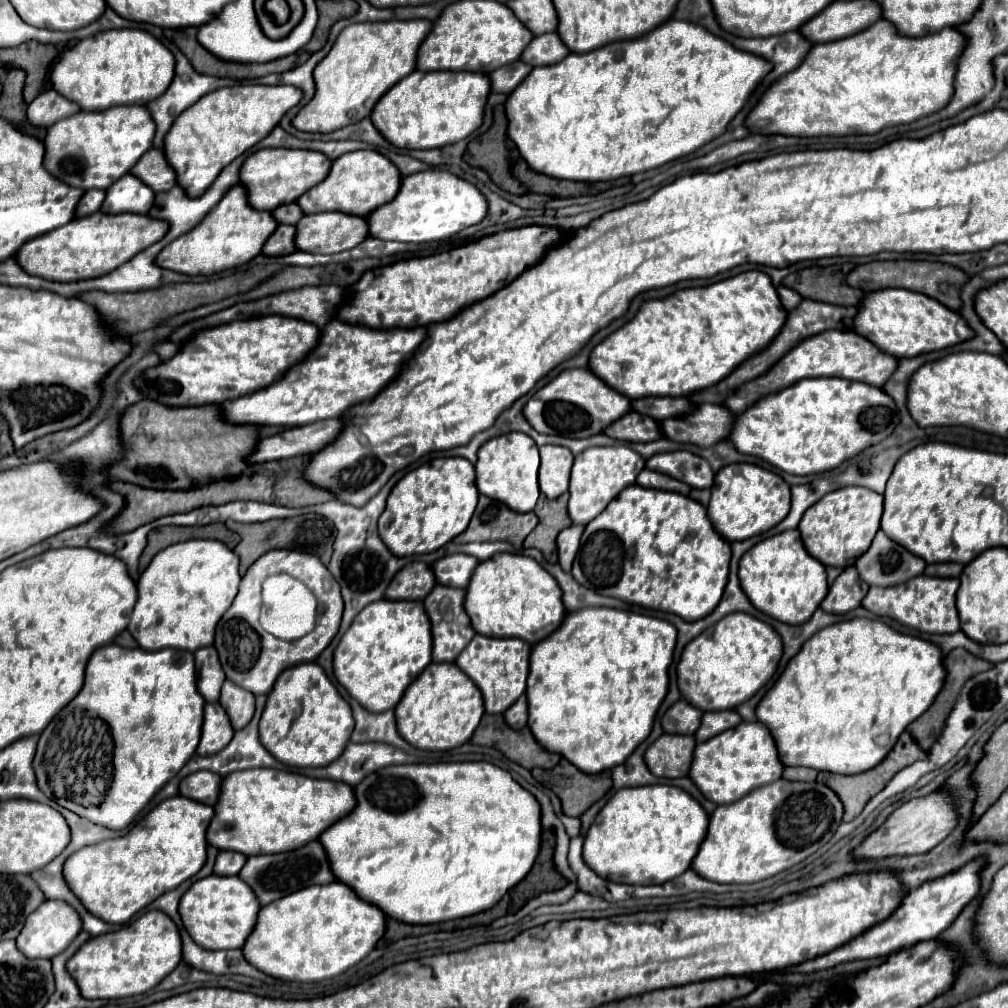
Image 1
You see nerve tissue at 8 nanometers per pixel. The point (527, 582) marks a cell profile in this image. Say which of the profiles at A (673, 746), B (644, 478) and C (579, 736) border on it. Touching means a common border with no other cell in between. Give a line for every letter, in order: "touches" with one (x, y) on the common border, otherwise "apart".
A: apart
B: apart
C: touches (552, 632)

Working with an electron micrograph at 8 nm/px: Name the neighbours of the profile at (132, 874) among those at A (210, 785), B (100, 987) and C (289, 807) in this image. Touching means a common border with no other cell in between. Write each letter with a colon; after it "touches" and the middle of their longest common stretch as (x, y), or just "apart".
A: touches (196, 800)
B: touches (131, 919)
C: touches (209, 823)

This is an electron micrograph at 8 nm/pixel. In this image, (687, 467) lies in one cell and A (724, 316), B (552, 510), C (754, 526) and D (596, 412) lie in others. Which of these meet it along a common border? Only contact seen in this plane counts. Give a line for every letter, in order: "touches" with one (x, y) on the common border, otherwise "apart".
A: apart
B: apart
C: touches (713, 480)
D: apart

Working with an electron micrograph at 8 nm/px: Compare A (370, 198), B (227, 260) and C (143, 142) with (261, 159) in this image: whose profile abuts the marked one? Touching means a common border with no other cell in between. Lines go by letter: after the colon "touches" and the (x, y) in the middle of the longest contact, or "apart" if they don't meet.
A: touches (317, 183)
B: touches (250, 202)
C: apart

